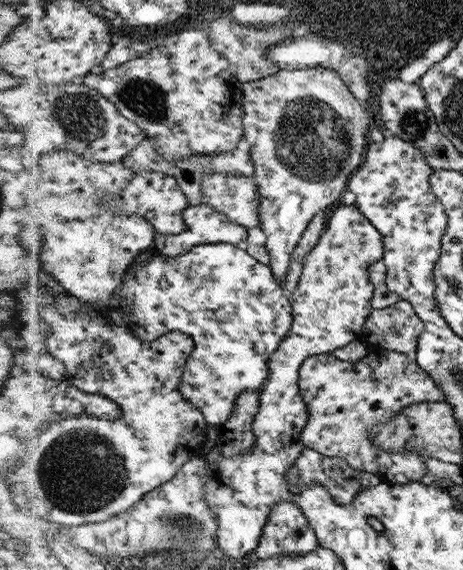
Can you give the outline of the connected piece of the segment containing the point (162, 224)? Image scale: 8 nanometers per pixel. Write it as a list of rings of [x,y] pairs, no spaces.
[[[144,171],[132,179],[131,185],[125,188],[122,198],[112,197],[110,200],[104,201],[103,204],[112,210],[127,210],[132,215],[145,216],[155,226],[157,236],[182,234],[187,229],[185,210],[192,205],[175,176],[162,172]]]

